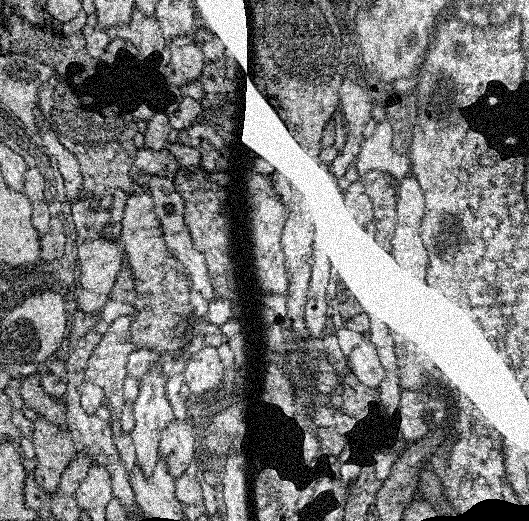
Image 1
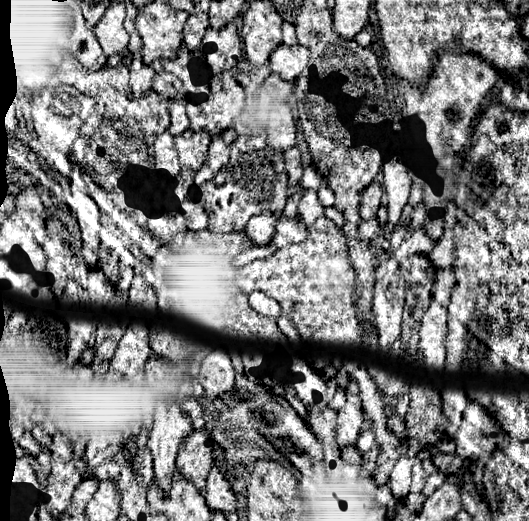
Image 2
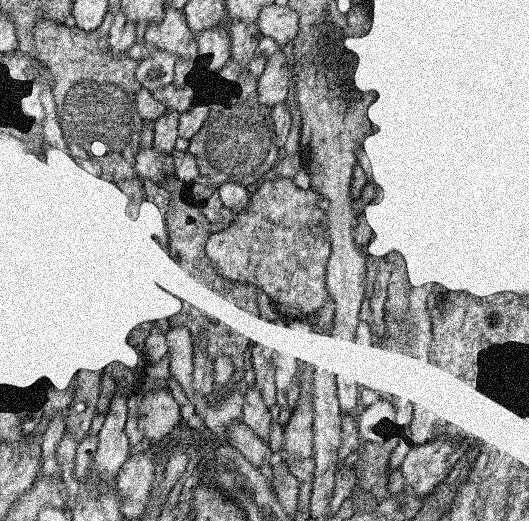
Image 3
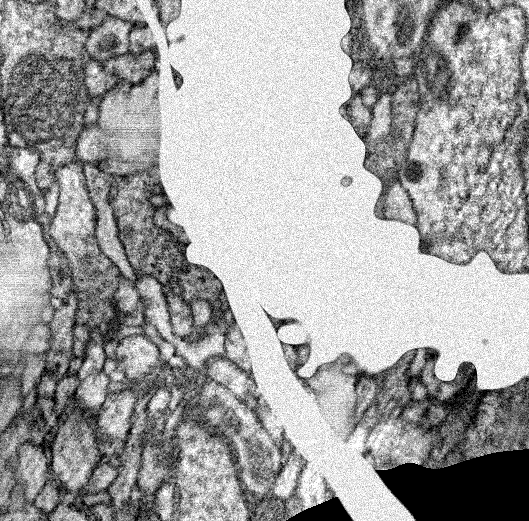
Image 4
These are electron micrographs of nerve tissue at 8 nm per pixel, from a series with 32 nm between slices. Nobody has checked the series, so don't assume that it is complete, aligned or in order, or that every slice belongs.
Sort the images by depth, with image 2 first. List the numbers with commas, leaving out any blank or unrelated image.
2, 1, 3, 4

